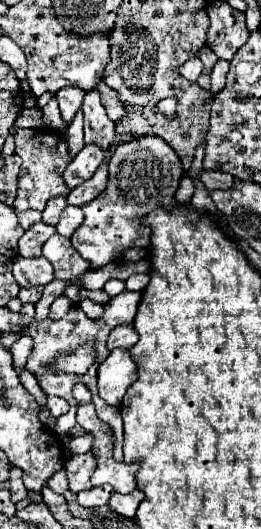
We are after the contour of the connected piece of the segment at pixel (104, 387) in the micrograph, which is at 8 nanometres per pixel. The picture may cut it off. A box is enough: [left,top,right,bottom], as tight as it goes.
[98,350,136,406]

